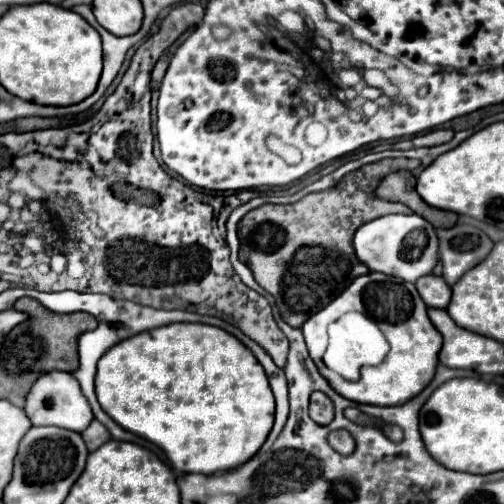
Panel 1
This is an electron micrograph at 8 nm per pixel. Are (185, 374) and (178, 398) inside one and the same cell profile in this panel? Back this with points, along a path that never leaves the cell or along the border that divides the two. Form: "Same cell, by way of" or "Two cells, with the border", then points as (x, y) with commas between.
Same cell, by way of (177, 384)

